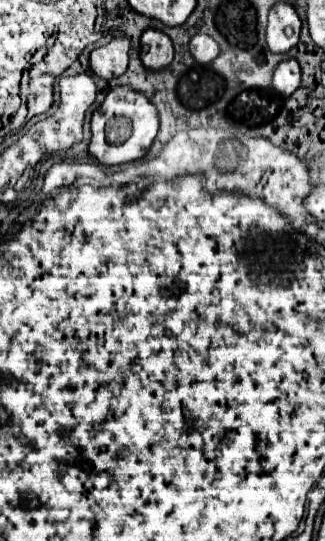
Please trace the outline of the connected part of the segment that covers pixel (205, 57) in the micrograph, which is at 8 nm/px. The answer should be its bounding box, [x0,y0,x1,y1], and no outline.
[190,33,220,63]

